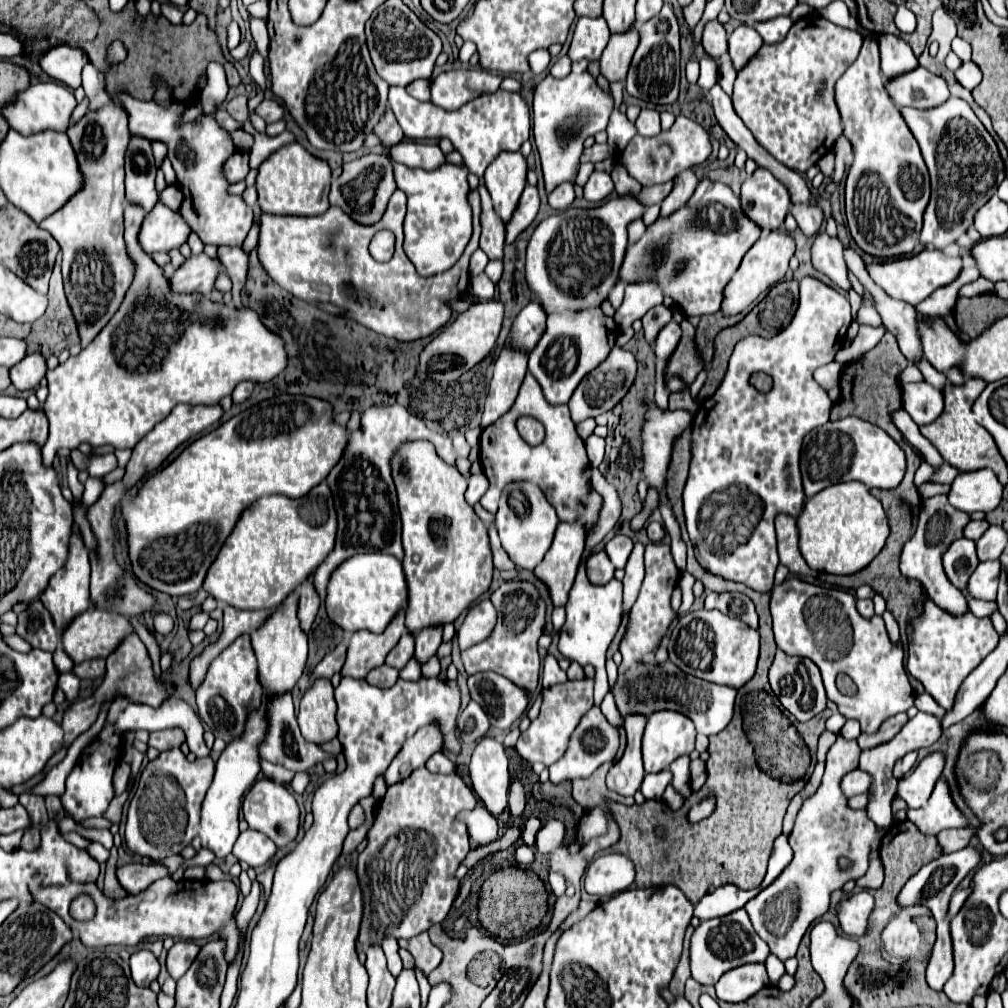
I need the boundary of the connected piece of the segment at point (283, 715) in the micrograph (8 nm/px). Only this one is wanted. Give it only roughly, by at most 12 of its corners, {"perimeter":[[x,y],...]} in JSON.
{"perimeter":[[291,693],[267,703],[261,757],[293,773],[335,755],[307,743]]}

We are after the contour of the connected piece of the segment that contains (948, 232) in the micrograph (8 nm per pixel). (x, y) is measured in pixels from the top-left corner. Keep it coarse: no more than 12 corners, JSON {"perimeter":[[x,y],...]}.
{"perimeter":[[963,99],[907,111],[931,175],[921,243],[969,231],[1005,167]]}

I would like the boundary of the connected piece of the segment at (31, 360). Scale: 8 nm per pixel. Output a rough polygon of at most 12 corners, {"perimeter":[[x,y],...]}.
{"perimeter":[[29,353],[9,369],[17,391],[31,391],[45,377],[45,359]]}

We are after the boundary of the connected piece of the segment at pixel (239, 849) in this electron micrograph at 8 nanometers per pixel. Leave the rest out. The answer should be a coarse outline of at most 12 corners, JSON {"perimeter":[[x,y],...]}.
{"perimeter":[[247,829],[233,855],[249,867],[273,861],[277,845],[263,833]]}

